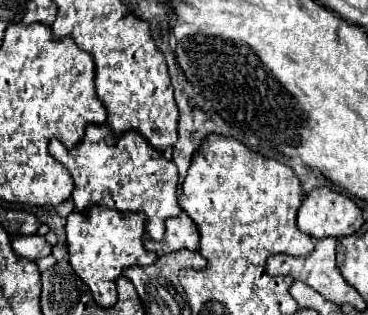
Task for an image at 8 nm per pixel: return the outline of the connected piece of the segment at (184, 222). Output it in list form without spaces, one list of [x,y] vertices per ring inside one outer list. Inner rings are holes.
[[[180,213],[178,217],[172,217],[166,221],[166,235],[162,241],[154,241],[154,253],[166,255],[180,249],[198,249],[200,247],[200,235],[194,227],[194,221]]]

